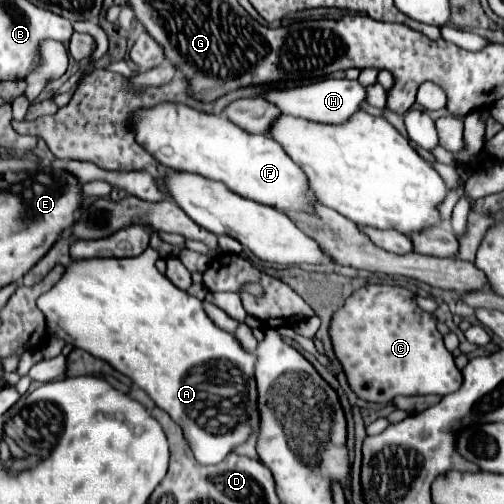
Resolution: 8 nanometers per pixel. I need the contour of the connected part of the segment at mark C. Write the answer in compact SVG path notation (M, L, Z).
M369 284L333 314L331 340L351 388L369 402L391 402L397 394L451 394L461 388L463 376L437 332L437 318L413 302L414 294L399 286Z

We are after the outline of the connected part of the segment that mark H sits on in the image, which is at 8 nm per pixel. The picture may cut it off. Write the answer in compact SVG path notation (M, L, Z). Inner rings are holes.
M323 80L317 84L309 84L309 86L299 86L299 88L289 88L289 90L273 90L267 94L267 100L271 100L273 104L277 104L283 114L289 116L299 116L305 120L313 120L313 122L323 122L323 124L341 124L347 122L353 114L361 112L361 104L367 102L367 90L365 86L359 84L359 80Z

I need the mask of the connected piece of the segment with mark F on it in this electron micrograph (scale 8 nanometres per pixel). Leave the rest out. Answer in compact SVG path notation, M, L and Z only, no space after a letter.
M171 102L141 110L135 118L137 122L133 124L137 126L133 128L137 130L137 142L163 166L223 182L229 190L235 190L235 194L275 206L281 212L315 212L317 198L313 190L309 190L305 172L271 136L249 134L223 116L197 112L189 106Z

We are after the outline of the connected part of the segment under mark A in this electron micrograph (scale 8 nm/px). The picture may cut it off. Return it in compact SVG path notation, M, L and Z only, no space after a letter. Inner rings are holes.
M149 248L135 258L95 258L71 262L63 278L37 300L37 306L47 318L51 336L59 336L65 342L103 358L117 372L129 376L161 410L181 424L185 440L199 464L219 464L257 430L257 358L241 346L235 334L229 334L211 322L201 300L179 290L173 282L159 274L155 268L157 258L159 252Z

